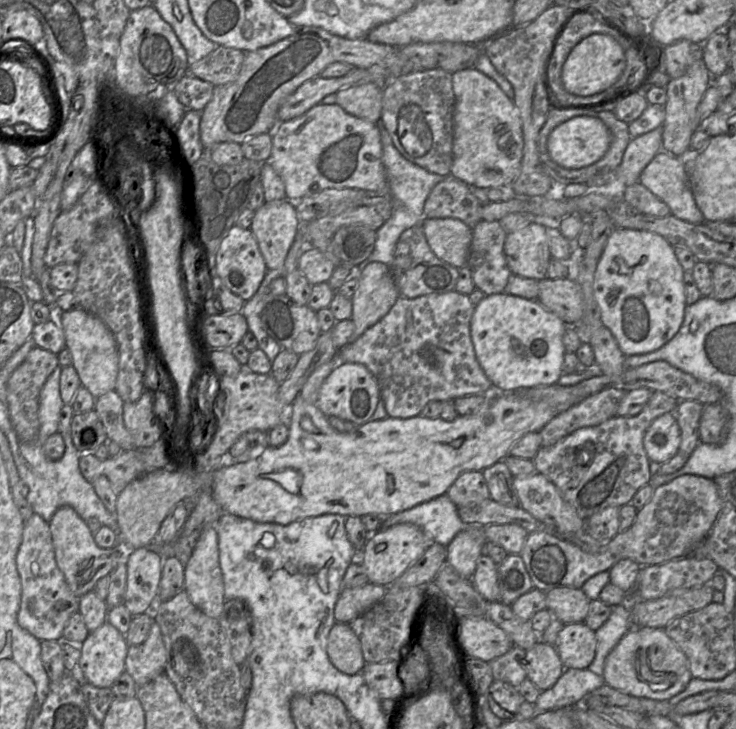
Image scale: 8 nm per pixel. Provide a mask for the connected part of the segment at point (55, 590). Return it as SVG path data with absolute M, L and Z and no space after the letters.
M35 512L24 521L16 566L21 579L18 624L40 641L61 640L66 623L79 609L79 598L72 593L57 566L49 523Z

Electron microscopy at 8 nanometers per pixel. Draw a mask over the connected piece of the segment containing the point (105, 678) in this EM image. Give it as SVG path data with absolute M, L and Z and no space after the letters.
M106 621L90 632L79 646L79 674L95 687L111 688L125 671L129 647L125 635Z

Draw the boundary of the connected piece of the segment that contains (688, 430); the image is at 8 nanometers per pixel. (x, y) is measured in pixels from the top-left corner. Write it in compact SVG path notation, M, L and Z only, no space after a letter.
M681 400L675 415L681 429L678 453L690 456L700 442L699 425L704 405L694 400Z

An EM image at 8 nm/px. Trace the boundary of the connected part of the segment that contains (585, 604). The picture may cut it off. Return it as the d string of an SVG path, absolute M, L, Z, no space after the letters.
M556 587L546 592L547 609L563 624L584 622L591 600L581 588Z

